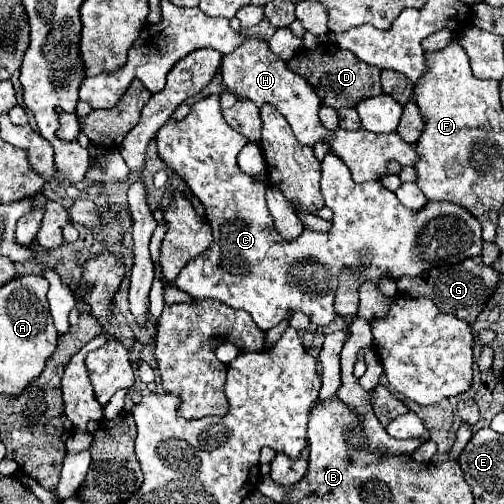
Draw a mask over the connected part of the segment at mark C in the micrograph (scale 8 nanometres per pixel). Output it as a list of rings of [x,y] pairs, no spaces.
[[[210,95],[200,99],[190,107],[190,115],[182,121],[168,121],[156,135],[160,157],[168,167],[172,167],[190,187],[190,191],[202,201],[206,207],[206,219],[210,221],[214,241],[210,249],[202,255],[192,259],[172,281],[172,287],[188,293],[194,299],[218,299],[228,307],[244,309],[250,313],[254,323],[268,331],[276,327],[280,321],[288,319],[290,313],[302,311],[310,317],[310,321],[318,327],[326,327],[338,315],[334,309],[334,295],[340,285],[340,271],[342,269],[358,269],[362,281],[378,283],[382,277],[390,277],[398,281],[400,277],[418,277],[432,267],[460,263],[468,257],[482,253],[482,233],[480,223],[474,215],[456,203],[450,201],[428,201],[422,209],[412,211],[406,209],[398,197],[386,189],[380,181],[370,183],[354,183],[346,165],[328,153],[322,161],[322,181],[320,191],[324,197],[324,205],[334,211],[332,227],[328,233],[318,233],[304,229],[296,239],[286,241],[274,227],[274,219],[266,207],[264,199],[264,183],[256,181],[254,177],[240,171],[236,163],[236,155],[248,143],[238,131],[230,129],[222,117],[220,109],[220,95]]]

